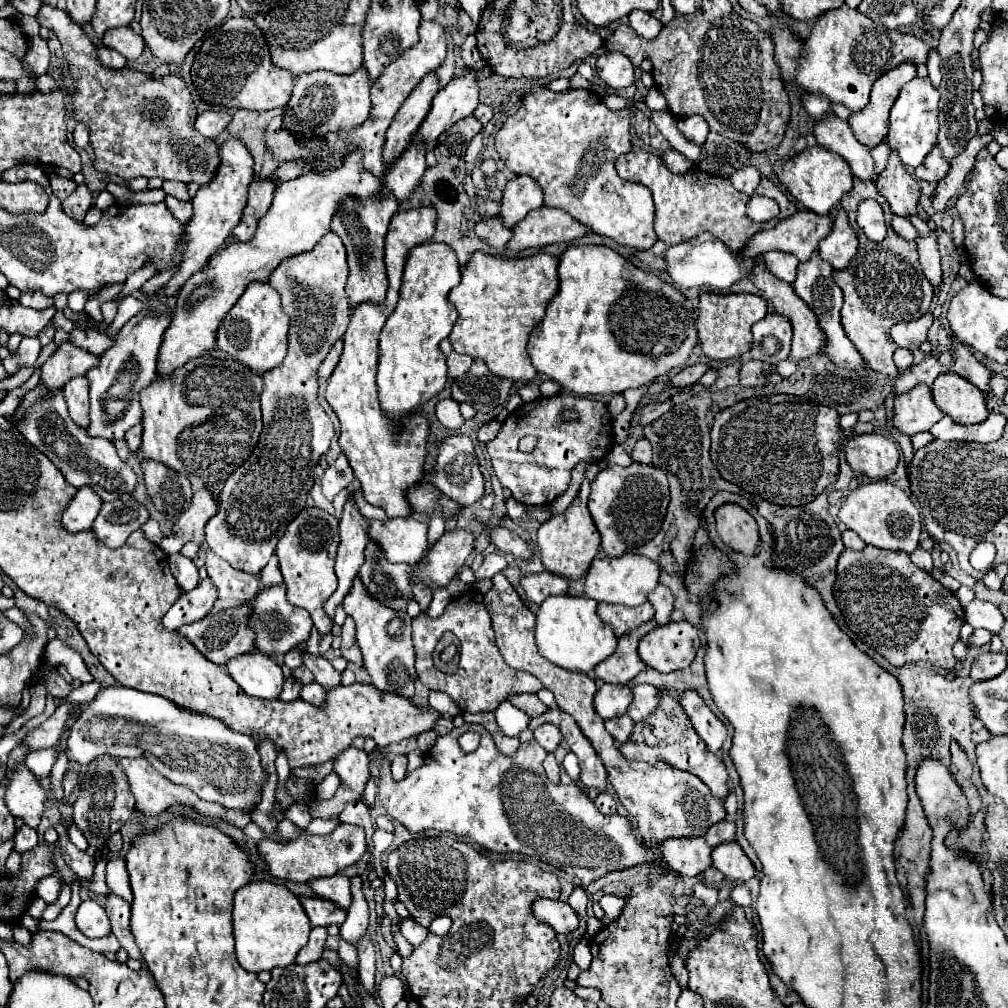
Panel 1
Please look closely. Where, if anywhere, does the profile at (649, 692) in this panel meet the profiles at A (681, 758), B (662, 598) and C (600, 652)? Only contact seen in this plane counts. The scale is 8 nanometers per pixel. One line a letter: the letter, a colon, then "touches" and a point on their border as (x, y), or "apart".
A: touches (653, 709)
B: apart
C: apart

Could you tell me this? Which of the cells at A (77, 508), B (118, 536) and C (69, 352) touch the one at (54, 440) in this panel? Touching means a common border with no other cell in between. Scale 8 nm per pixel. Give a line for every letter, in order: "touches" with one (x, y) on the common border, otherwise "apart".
A: touches (93, 490)
B: touches (113, 500)
C: touches (48, 393)

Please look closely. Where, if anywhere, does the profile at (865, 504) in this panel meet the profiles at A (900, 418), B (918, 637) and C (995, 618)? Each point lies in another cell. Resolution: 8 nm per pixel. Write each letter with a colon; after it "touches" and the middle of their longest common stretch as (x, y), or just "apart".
A: apart
B: touches (888, 549)
C: apart

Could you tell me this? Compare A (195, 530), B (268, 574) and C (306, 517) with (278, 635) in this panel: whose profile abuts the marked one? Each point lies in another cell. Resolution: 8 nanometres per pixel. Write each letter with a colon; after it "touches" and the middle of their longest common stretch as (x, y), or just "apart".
A: apart
B: touches (273, 585)
C: touches (298, 606)

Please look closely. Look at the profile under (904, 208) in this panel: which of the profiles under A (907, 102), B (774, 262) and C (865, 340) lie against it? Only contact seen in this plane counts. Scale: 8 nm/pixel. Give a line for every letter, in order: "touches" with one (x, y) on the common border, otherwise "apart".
A: touches (898, 156)
B: apart
C: touches (883, 197)

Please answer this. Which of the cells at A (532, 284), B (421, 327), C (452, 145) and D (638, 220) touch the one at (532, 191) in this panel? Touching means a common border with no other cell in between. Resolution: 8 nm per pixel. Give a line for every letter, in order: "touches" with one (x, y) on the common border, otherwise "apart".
A: apart
B: apart
C: apart
D: touches (536, 183)

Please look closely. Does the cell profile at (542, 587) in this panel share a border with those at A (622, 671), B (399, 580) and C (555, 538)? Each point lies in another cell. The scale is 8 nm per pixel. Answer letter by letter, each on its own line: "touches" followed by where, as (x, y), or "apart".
A: apart
B: apart
C: touches (556, 574)

